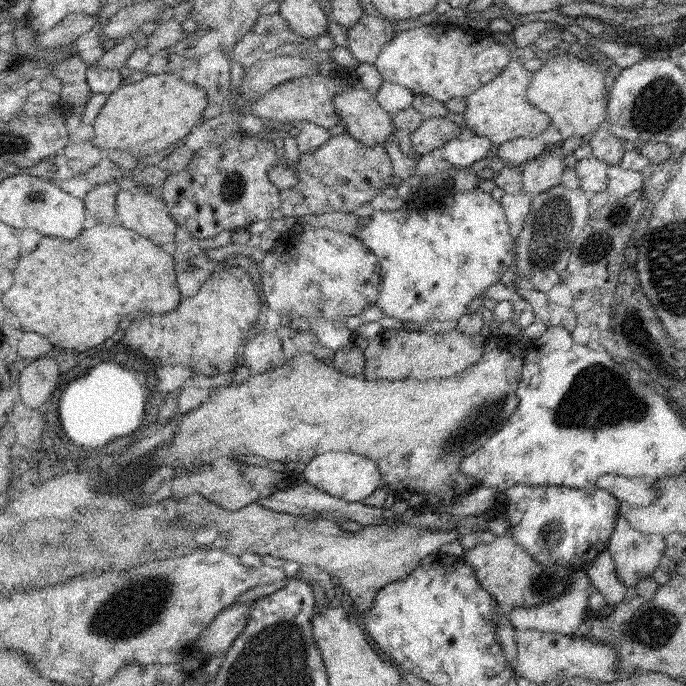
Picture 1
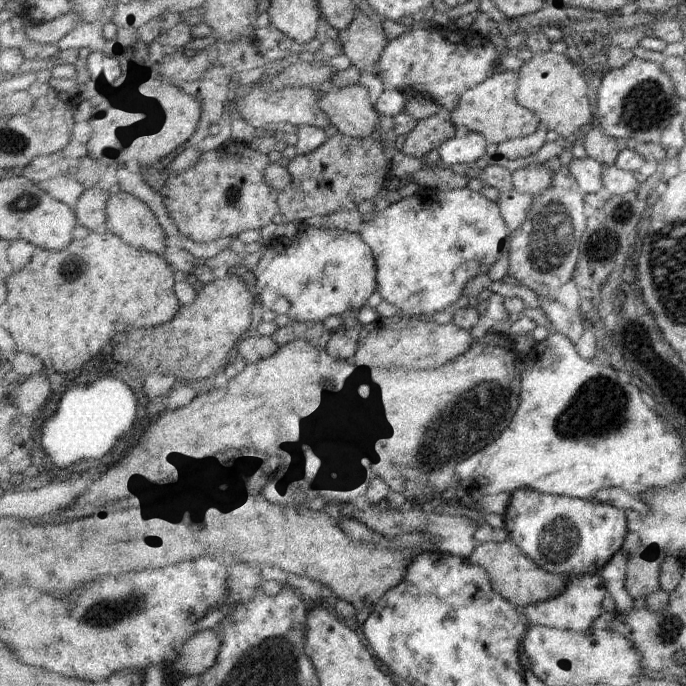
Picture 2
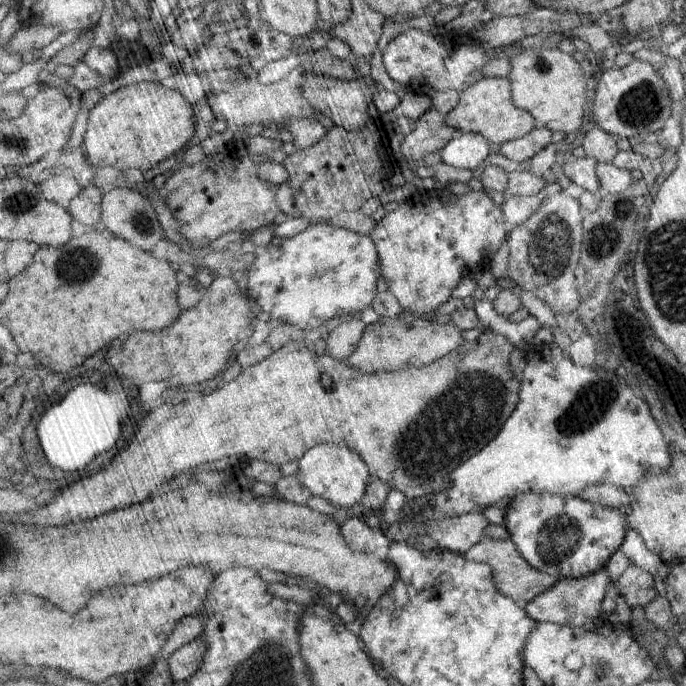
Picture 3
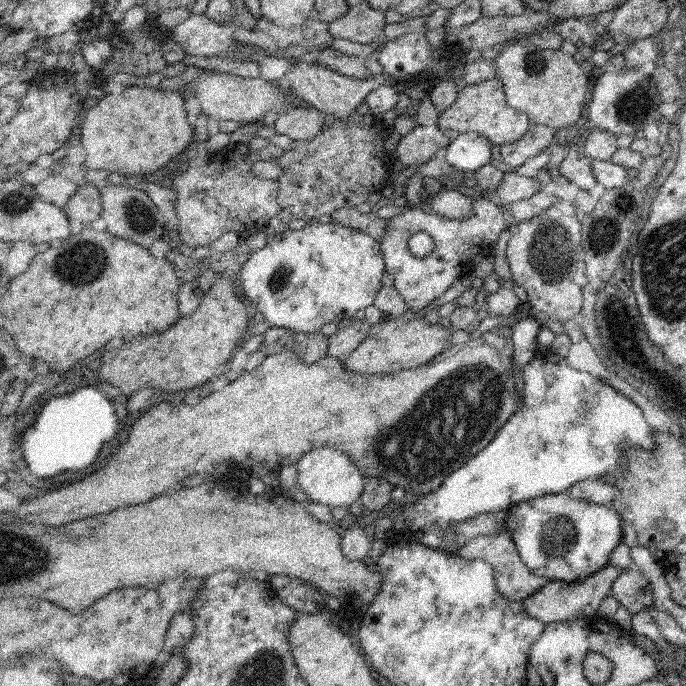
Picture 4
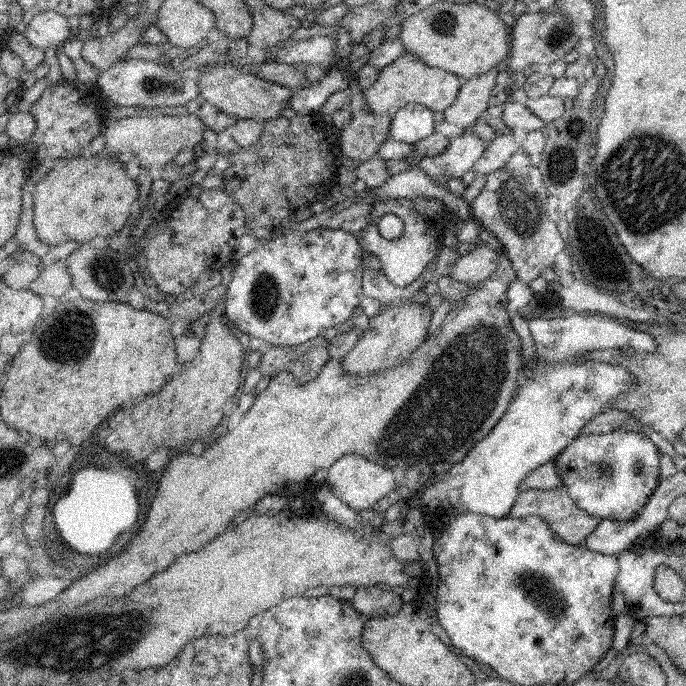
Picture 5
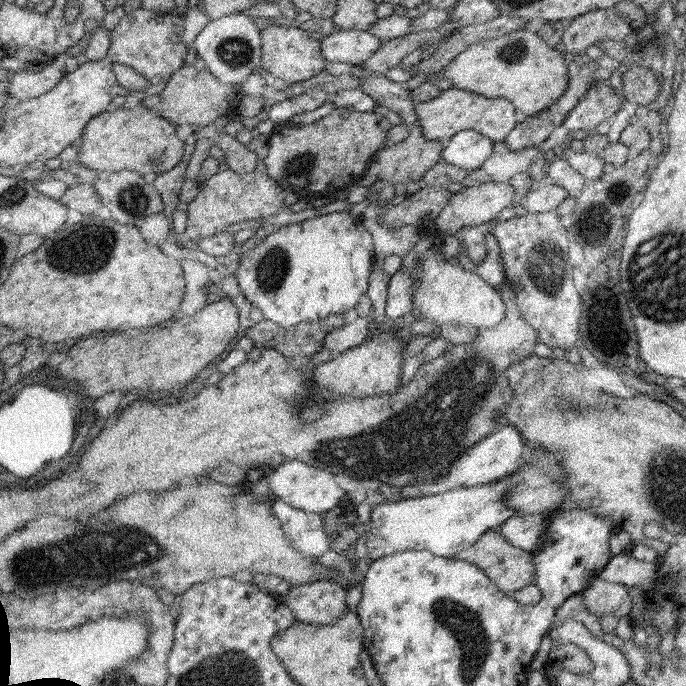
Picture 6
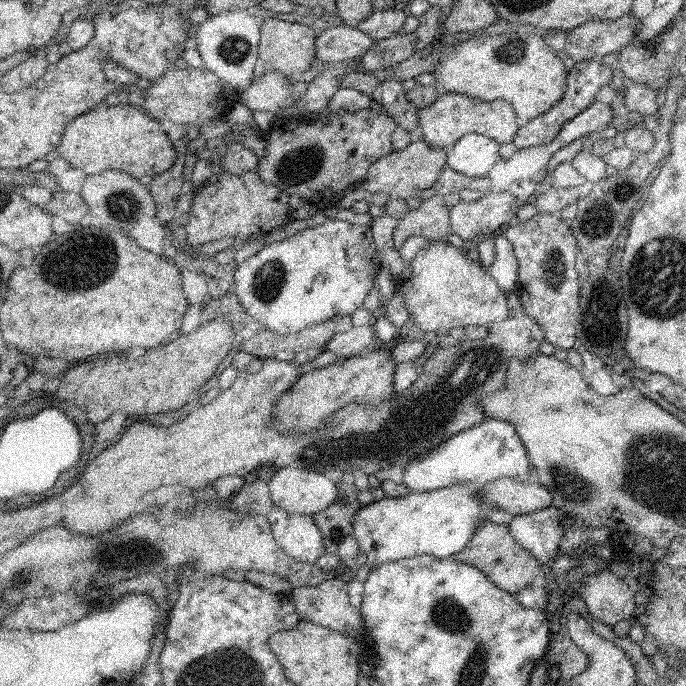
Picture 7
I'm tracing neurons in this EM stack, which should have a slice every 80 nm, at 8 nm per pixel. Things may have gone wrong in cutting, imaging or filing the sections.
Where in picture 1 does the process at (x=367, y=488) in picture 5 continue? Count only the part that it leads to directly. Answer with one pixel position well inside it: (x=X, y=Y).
(x=346, y=475)

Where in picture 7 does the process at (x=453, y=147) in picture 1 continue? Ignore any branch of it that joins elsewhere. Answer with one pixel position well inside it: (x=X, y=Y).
(x=475, y=155)

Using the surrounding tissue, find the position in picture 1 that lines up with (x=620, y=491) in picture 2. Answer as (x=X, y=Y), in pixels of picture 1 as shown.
(x=610, y=475)

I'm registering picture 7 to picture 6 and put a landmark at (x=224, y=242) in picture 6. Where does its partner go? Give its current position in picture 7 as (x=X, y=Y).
(x=223, y=250)

